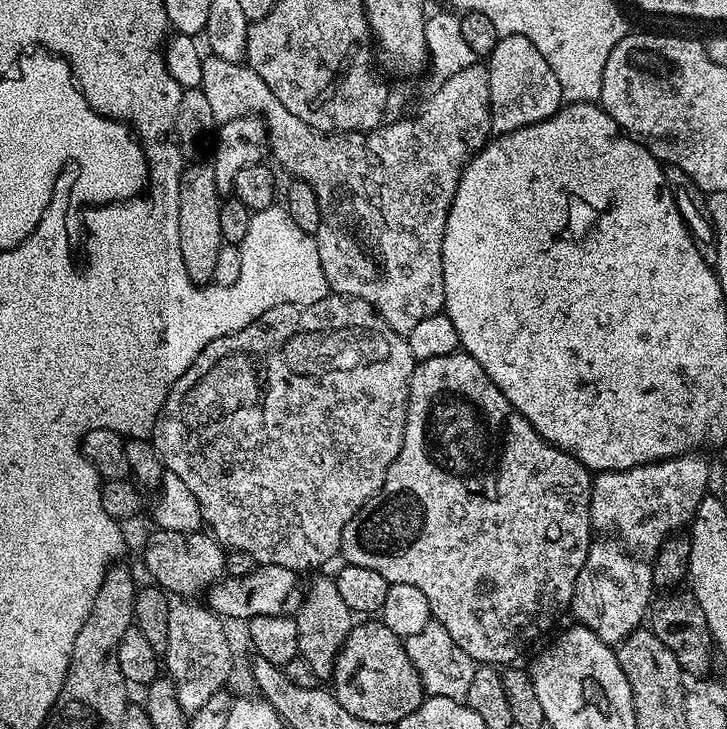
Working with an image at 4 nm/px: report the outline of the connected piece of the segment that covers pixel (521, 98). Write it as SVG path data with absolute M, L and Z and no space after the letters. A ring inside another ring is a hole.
M501 36L494 50L486 57L490 82L492 131L496 134L513 132L550 118L562 107L562 86L550 70L550 62L538 54L538 46L525 36Z

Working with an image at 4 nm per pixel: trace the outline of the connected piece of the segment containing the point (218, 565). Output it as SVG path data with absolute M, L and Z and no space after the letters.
M161 528L153 533L144 548L144 564L156 579L153 581L173 597L203 597L225 575L225 549L207 531L179 532Z

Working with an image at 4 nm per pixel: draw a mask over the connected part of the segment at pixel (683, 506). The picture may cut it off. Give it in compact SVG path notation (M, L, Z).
M681 454L670 460L639 464L637 468L621 472L597 472L592 477L592 527L597 533L611 534L633 554L655 554L659 552L665 540L689 527L699 503L709 492L708 464L700 454Z

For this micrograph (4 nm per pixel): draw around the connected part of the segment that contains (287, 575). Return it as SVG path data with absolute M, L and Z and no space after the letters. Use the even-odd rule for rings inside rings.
M262 564L257 566L252 573L246 574L245 577L228 576L223 582L217 583L215 587L211 589L206 602L216 615L221 618L227 618L229 621L232 619L247 622L256 616L292 616L300 611L300 607L304 602L306 588L303 583L300 585L300 576L301 573L295 568Z

